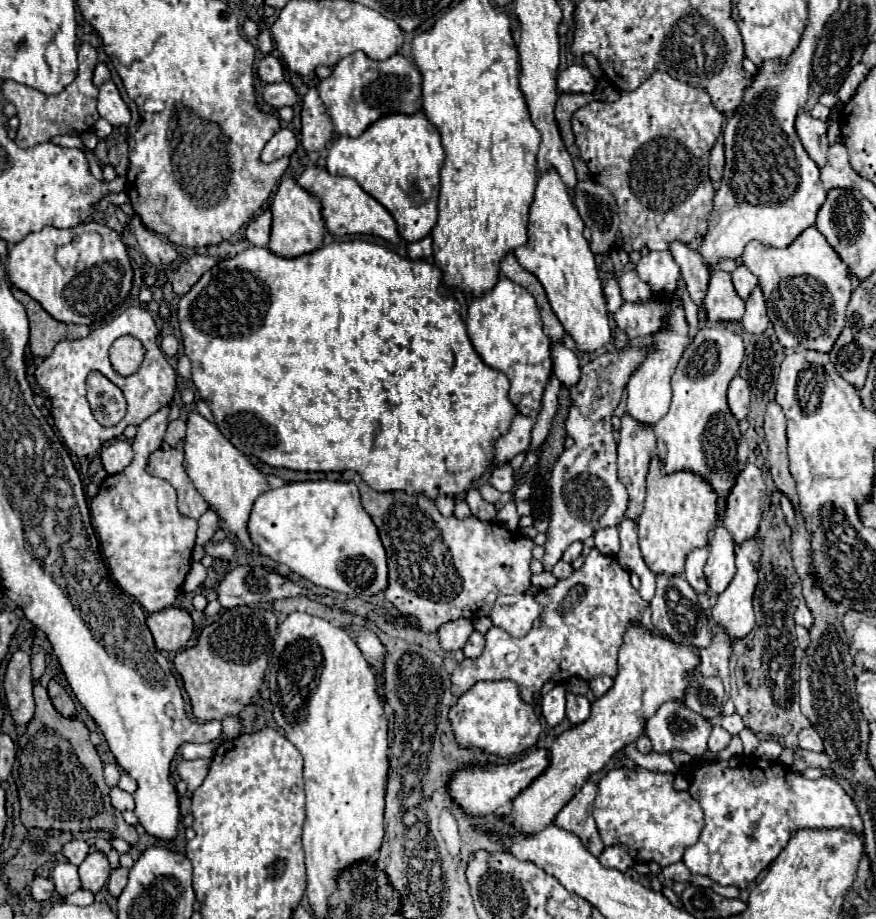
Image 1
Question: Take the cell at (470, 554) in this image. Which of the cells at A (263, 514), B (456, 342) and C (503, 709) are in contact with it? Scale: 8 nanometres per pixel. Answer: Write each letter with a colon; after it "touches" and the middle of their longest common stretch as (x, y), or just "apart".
A: touches (377, 530)
B: touches (389, 491)
C: apart

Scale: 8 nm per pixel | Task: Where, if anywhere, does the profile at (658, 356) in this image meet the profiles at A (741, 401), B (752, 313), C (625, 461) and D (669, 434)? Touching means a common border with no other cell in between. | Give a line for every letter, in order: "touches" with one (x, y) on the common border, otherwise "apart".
A: apart
B: apart
C: touches (637, 420)
D: touches (671, 386)

